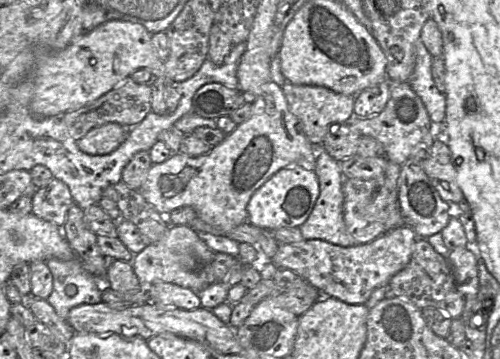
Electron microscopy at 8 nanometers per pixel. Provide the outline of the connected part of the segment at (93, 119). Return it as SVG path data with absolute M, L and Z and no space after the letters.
M129 76L95 101L63 114L66 130L75 141L82 138L92 128L106 123L118 123L124 127L134 127L151 111L151 88L147 83L136 83Z

